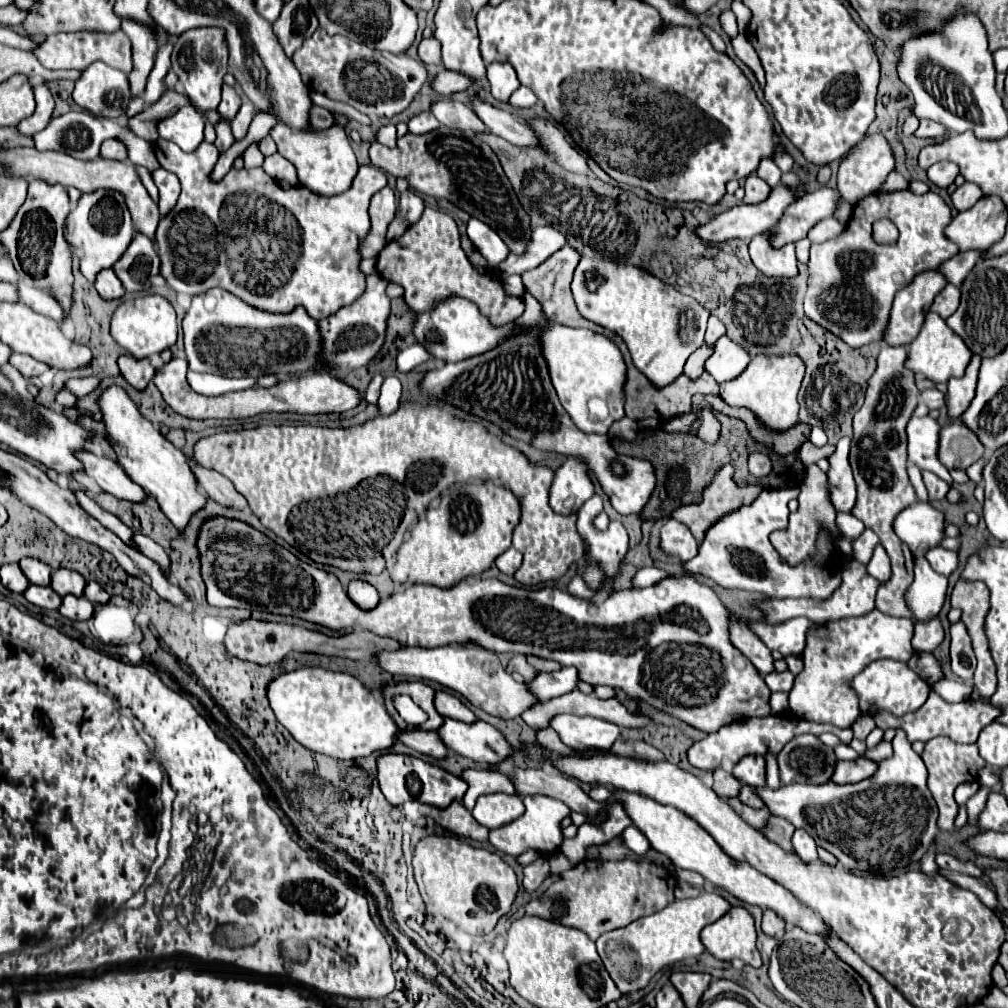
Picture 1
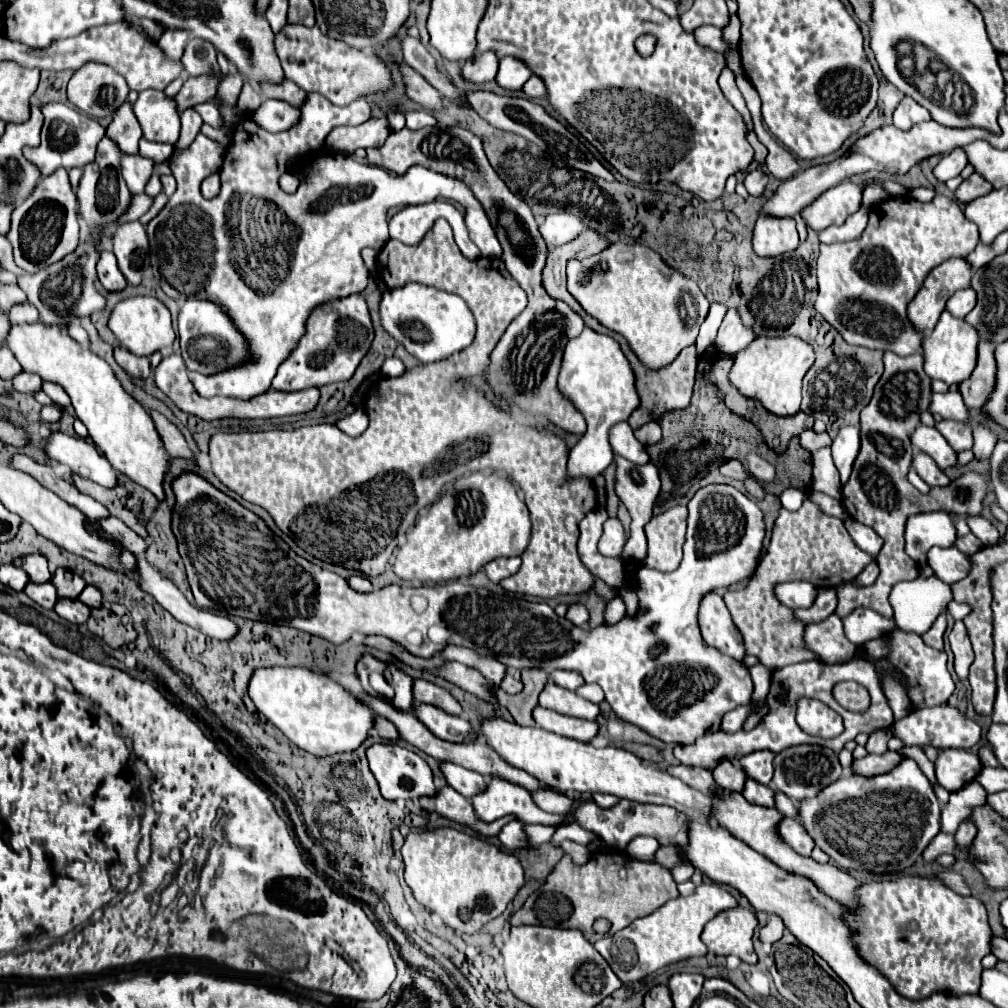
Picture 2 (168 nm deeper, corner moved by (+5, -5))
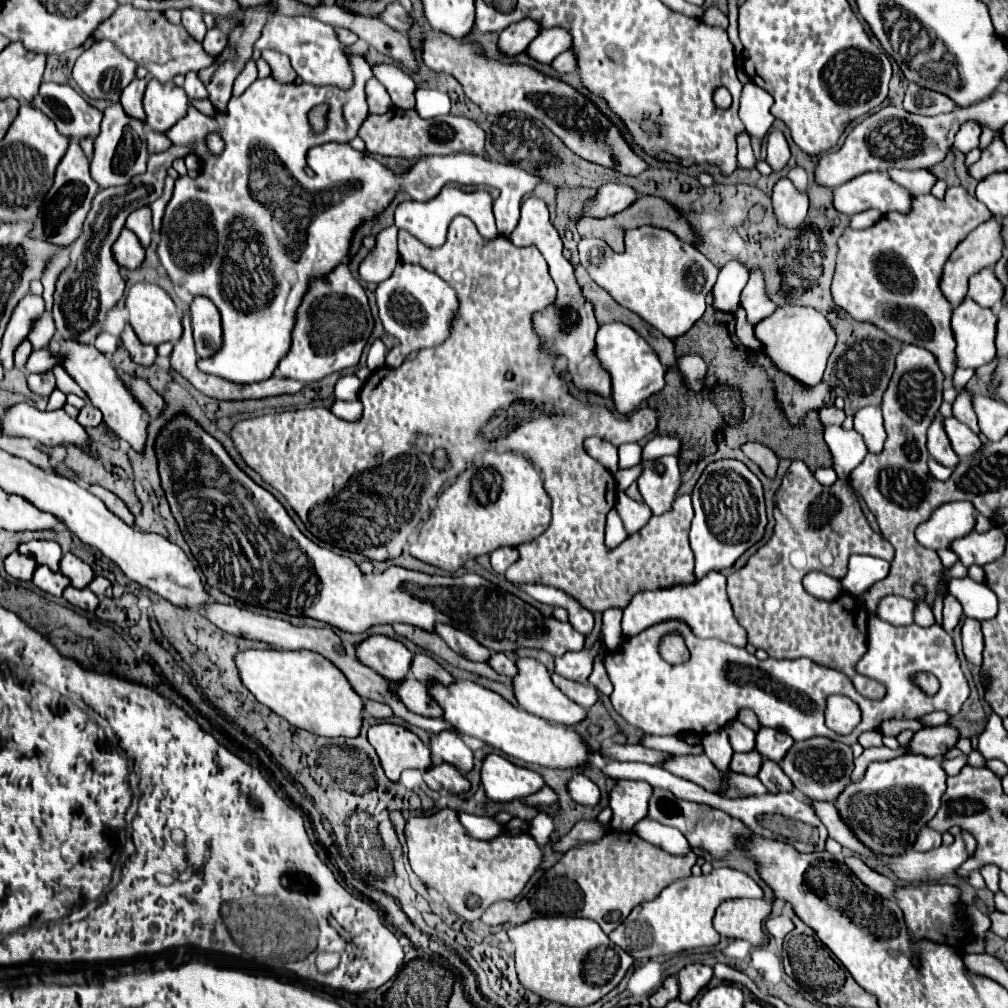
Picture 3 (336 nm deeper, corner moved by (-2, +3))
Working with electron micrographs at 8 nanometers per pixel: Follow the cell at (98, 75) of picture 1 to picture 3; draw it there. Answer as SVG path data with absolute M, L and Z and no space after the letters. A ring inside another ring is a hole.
M101 40L101 42L95 42L89 50L85 50L77 58L77 62L73 66L73 80L89 98L107 100L107 102L115 104L115 102L119 102L121 92L133 82L135 70L137 70L137 64L133 60L123 56L111 42Z

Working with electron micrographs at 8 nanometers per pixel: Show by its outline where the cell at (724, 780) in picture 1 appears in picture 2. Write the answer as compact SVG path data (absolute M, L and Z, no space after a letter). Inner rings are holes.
M720 762L716 768L714 768L714 780L718 786L722 788L728 788L728 790L734 790L734 792L742 792L744 788L744 782L746 782L746 772L744 768L740 768L738 762Z

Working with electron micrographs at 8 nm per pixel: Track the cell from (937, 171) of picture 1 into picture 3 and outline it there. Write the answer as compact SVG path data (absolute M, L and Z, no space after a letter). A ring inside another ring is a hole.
M975 122L963 124L961 130L955 136L955 144L953 144L955 150L959 150L963 154L969 154L973 148L979 146L979 134L981 134L979 124L975 124Z

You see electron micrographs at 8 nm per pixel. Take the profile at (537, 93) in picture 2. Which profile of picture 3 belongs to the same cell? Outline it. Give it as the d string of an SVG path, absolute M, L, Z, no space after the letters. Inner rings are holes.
M571 50L559 54L553 62L551 62L551 68L557 72L557 74L569 74L575 70L575 56Z

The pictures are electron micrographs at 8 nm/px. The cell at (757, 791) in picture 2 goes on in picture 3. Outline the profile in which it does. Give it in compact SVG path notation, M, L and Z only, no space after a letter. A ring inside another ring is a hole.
M771 760L763 762L761 772L759 772L757 778L763 782L763 786L767 788L767 792L771 792L771 794L791 792L793 790L791 780L787 780L787 776L783 774L783 770L775 762L771 762Z

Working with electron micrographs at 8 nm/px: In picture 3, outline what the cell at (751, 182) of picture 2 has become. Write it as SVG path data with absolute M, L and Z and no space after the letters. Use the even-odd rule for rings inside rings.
M771 132L767 136L767 164L771 166L773 172L781 172L783 166L787 164L789 160L789 146L787 146L787 140L781 132Z

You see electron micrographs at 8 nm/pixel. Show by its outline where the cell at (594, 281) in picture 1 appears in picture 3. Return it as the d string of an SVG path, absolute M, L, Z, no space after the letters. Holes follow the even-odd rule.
M653 226L627 230L625 252L621 254L613 252L603 240L579 240L579 262L587 268L587 272L591 272L591 280L607 290L613 300L633 310L671 340L691 330L693 324L705 314L705 298L711 292L719 272L697 248L687 246L669 230Z

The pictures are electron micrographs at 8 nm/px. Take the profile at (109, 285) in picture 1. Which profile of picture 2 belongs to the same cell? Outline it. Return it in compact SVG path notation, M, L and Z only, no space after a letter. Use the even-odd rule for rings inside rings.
M104 250L100 254L100 260L98 260L98 278L102 282L102 286L110 292L114 290L124 290L126 288L126 280L124 280L124 274L120 272L118 264L116 264L116 256L108 250Z

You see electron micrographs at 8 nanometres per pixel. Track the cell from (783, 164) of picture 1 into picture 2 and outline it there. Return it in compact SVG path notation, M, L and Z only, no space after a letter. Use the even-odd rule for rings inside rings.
M724 68L724 70L722 70L722 74L720 74L720 88L722 88L724 96L726 96L726 98L728 98L728 100L730 100L730 102L732 102L732 104L742 112L742 116L744 116L748 128L752 128L750 112L748 112L748 108L746 108L746 102L744 102L740 90L736 88L736 82L734 82L734 76L732 76L730 68Z

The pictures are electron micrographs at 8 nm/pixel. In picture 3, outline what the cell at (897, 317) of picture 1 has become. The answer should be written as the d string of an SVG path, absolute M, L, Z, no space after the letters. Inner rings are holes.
M991 218L989 222L981 224L979 228L975 228L955 250L953 254L949 256L947 264L945 264L945 270L943 270L943 276L941 276L941 292L943 296L947 298L947 302L951 306L957 306L965 294L967 294L967 278L971 274L977 274L981 272L983 268L991 268L999 256L1001 256L1001 250L1003 250L1003 240L999 236L999 222L995 218Z

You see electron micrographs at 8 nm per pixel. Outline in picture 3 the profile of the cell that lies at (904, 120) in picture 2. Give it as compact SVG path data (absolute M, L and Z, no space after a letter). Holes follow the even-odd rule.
M909 84L905 100L903 100L903 108L911 114L919 114L919 116L935 116L935 114L945 114L955 110L957 106L951 104L951 100L947 100L947 96L933 92L933 90L925 90L919 84Z

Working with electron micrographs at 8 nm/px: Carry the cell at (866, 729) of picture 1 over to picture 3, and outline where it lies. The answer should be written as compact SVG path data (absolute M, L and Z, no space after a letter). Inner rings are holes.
M918 719L915 720L885 720L881 723L879 731L884 736L897 736L901 731L909 729L914 732L924 728Z

